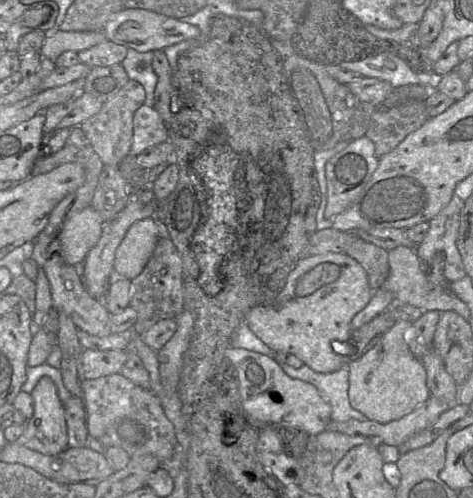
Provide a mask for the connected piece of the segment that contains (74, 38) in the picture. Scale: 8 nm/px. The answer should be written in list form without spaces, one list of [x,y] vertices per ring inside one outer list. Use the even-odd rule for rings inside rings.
[[[57,28],[45,32],[40,56],[54,61],[66,51],[79,52],[106,41],[103,31],[61,31]]]

